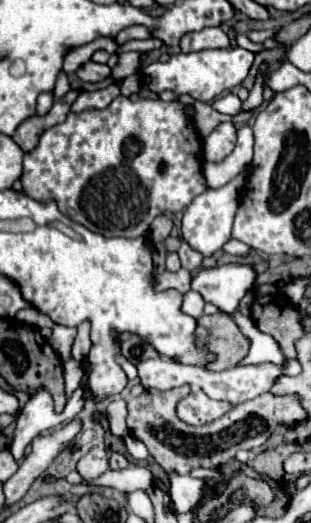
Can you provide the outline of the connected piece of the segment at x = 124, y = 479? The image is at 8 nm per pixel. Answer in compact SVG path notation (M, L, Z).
M129 464L123 470L107 470L103 476L99 476L93 482L83 482L91 486L103 486L103 488L117 488L117 490L147 490L153 484L153 476L147 468Z

